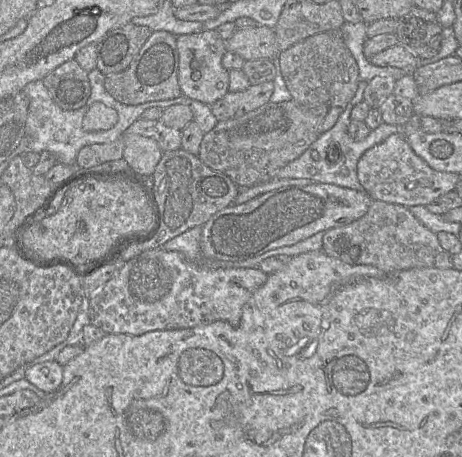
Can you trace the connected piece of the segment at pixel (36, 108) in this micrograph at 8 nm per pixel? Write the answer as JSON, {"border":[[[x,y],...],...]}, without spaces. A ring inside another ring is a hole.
{"border":[[[97,68],[88,72],[88,78],[91,85],[91,94],[87,104],[78,110],[63,110],[52,99],[49,91],[43,83],[43,80],[35,80],[28,83],[23,91],[29,98],[28,116],[25,125],[25,136],[28,139],[29,151],[41,153],[49,151],[53,153],[58,163],[67,165],[76,165],[78,152],[90,144],[106,144],[121,138],[128,127],[140,118],[142,113],[152,107],[165,109],[176,104],[184,104],[190,107],[193,113],[193,120],[198,124],[203,133],[211,131],[218,122],[212,114],[210,106],[181,94],[177,98],[169,100],[151,101],[138,105],[126,105],[114,99],[104,87],[105,75]],[[102,102],[108,107],[114,108],[118,113],[118,121],[115,126],[109,130],[87,132],[82,127],[83,118],[90,104]]]}

